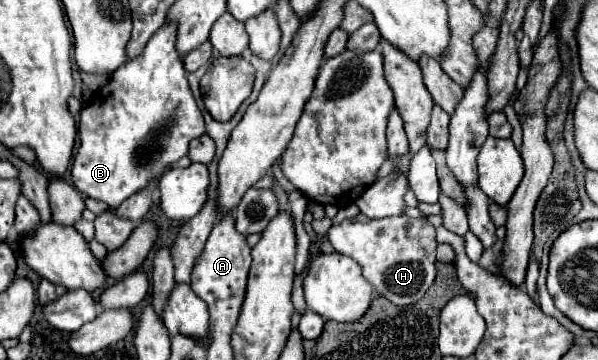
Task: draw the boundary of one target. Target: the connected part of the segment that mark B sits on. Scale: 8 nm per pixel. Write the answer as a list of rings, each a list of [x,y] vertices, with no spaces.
[[[172,20],[164,22],[142,54],[118,68],[80,114],[80,148],[72,162],[72,180],[84,198],[106,202],[110,210],[150,184],[158,186],[170,164],[188,154],[190,140],[206,132],[186,80],[182,54],[176,50],[176,28],[178,24]]]

